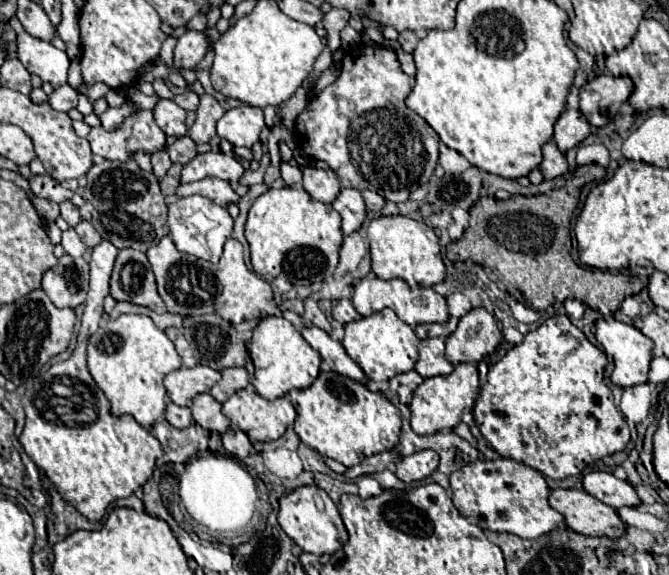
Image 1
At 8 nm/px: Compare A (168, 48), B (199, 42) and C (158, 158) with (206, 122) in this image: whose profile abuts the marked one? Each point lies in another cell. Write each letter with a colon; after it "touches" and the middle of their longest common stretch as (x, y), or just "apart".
A: apart
B: apart
C: apart

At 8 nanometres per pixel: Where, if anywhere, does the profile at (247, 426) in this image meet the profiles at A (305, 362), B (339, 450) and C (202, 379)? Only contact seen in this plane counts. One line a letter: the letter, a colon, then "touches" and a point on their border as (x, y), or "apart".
A: touches (266, 398)
B: touches (295, 415)
C: apart

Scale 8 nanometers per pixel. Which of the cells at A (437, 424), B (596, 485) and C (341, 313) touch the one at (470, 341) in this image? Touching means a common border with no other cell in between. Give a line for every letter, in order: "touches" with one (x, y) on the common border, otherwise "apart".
A: touches (466, 362)
B: apart
C: apart

